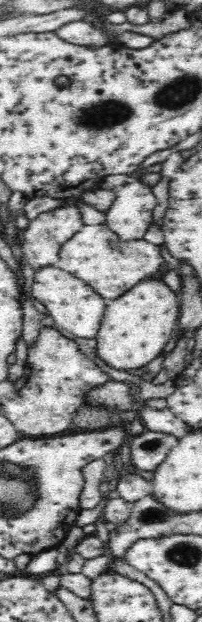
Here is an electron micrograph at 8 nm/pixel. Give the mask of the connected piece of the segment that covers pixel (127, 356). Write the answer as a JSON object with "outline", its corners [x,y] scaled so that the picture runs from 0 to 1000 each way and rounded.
{"outline":[[[718,449],[629,466],[594,479],[545,481],[515,502],[505,521],[475,540],[475,566],[515,582],[584,595],[703,592],[762,579],[807,563],[847,556],[856,534],[881,527],[896,484],[807,450]]]}

